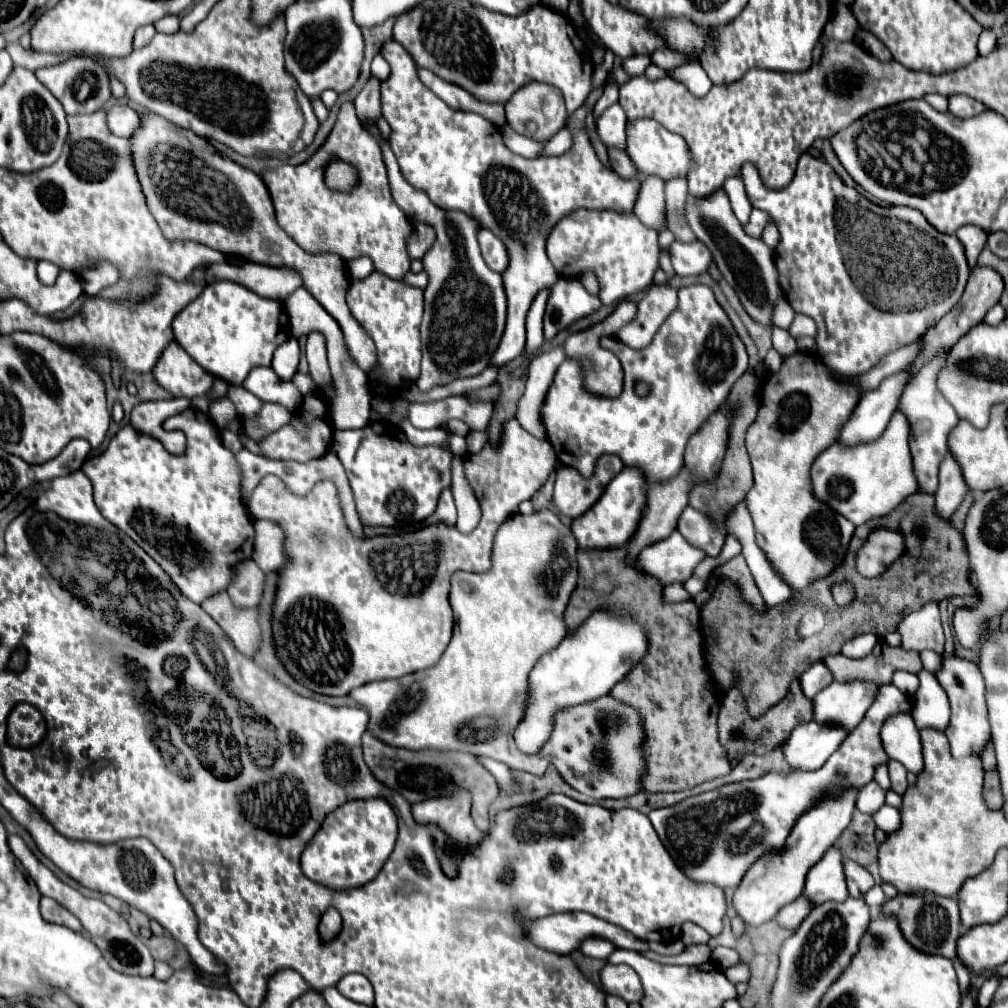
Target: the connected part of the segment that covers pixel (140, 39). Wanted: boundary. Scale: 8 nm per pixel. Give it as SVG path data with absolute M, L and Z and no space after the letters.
M145 25L145 27L141 27L137 33L135 33L135 49L137 47L145 47L151 39L153 39L153 35L155 35L155 27L153 25Z

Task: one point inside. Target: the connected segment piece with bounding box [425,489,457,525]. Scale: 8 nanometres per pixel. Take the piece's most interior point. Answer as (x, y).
(446, 512)

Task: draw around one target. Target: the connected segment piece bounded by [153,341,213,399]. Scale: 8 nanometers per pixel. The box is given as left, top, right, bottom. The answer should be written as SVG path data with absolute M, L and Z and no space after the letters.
M175 341L163 351L153 375L173 397L199 397L211 391L213 375L203 371Z

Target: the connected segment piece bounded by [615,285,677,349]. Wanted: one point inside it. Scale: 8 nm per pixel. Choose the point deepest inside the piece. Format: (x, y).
(660, 301)

